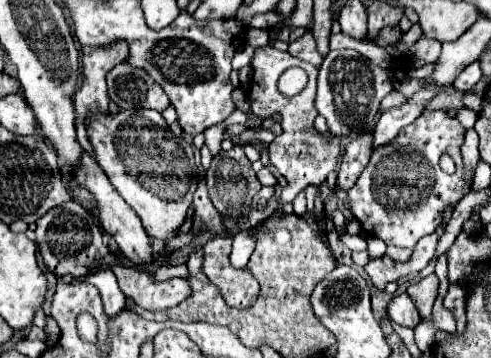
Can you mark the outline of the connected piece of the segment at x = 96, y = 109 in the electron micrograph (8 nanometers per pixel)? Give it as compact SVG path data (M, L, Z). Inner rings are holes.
M116 40L114 44L108 44L108 46L84 46L82 48L82 86L78 88L74 95L74 109L75 109L75 127L77 134L77 141L82 148L86 148L90 154L92 154L92 146L88 142L88 134L86 134L86 116L88 114L96 113L108 113L110 98L108 96L108 90L106 90L106 74L110 72L110 68L114 64L120 64L124 62L126 58L130 56L128 52L128 44L124 40Z

